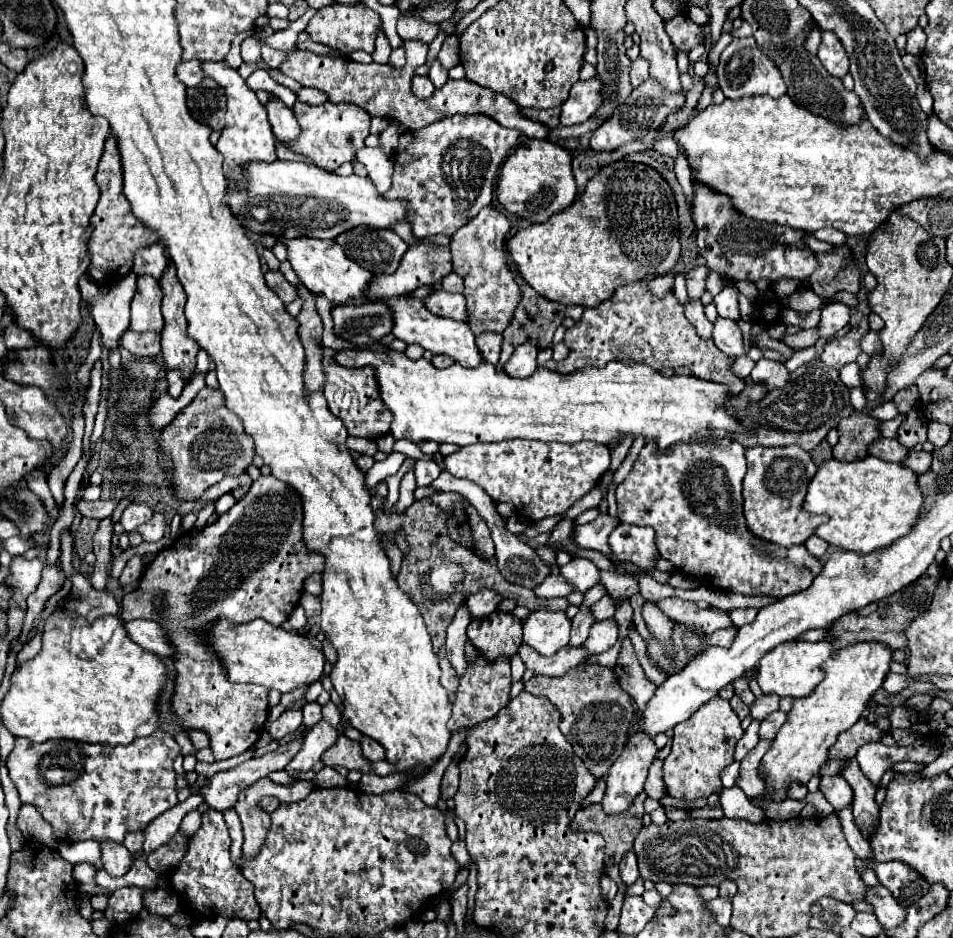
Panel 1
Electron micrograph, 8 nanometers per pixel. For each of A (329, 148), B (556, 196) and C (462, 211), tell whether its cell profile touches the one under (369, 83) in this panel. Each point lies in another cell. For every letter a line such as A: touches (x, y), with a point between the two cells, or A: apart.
A: touches (352, 103)
B: touches (535, 138)
C: touches (469, 114)

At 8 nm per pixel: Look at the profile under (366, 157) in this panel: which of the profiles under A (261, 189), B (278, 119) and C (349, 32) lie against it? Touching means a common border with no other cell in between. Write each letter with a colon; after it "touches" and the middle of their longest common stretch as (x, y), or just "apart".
A: touches (374, 184)
B: apart
C: apart

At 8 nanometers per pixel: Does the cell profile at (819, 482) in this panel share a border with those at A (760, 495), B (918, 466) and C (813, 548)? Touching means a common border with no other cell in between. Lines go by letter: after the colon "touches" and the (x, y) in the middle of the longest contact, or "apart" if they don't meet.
A: touches (809, 511)
B: touches (911, 468)
C: touches (823, 539)

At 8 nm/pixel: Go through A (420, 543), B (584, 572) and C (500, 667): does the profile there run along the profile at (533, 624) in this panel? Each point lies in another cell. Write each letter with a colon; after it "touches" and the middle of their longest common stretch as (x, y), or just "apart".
A: touches (549, 610)
B: apart
C: apart

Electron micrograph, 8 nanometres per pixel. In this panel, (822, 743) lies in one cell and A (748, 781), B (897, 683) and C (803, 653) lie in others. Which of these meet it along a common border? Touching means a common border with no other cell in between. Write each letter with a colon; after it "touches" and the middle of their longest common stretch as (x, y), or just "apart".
A: touches (766, 752)
B: touches (884, 678)
C: touches (820, 680)

